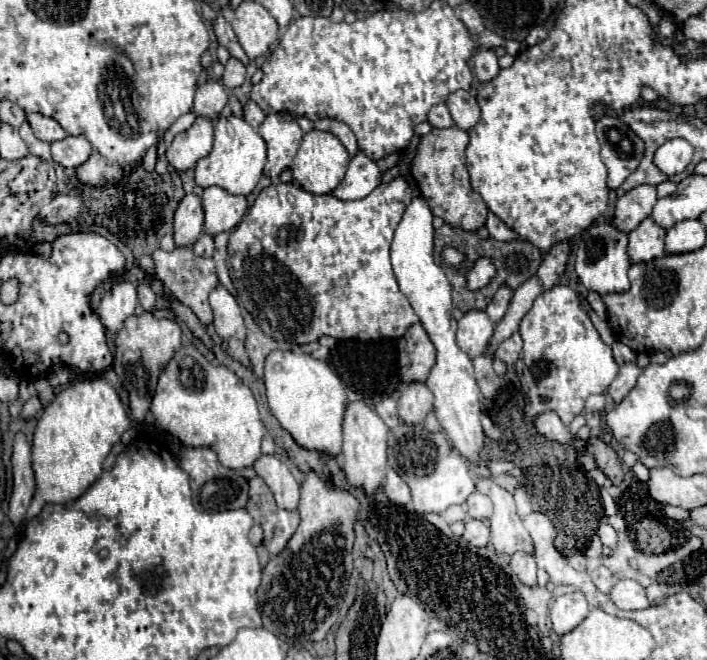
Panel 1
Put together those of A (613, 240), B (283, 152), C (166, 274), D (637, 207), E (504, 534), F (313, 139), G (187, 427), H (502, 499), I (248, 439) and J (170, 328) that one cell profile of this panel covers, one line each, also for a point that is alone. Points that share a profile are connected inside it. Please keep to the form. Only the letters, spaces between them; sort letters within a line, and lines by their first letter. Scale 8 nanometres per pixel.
A
B
C
D
E H
F
G I
J

